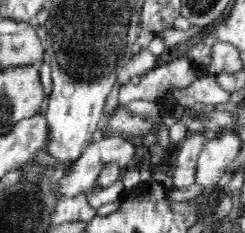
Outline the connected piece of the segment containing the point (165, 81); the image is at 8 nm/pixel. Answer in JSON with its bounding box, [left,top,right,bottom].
[117,57,196,108]

